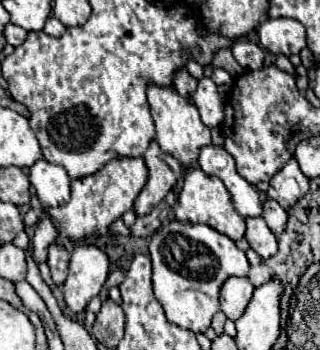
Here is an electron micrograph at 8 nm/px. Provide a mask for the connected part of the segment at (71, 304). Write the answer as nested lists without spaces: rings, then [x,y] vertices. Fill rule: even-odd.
[[[77,245],[71,263],[69,275],[63,283],[63,297],[67,307],[79,315],[85,311],[87,303],[99,295],[101,285],[105,283],[109,273],[107,255],[93,245]]]

